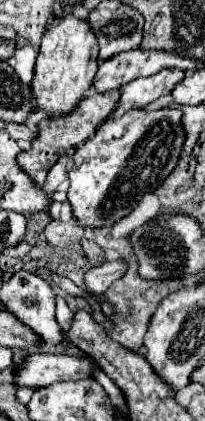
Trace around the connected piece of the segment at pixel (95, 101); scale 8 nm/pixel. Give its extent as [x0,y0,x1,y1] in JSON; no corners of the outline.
[19,90,121,186]

